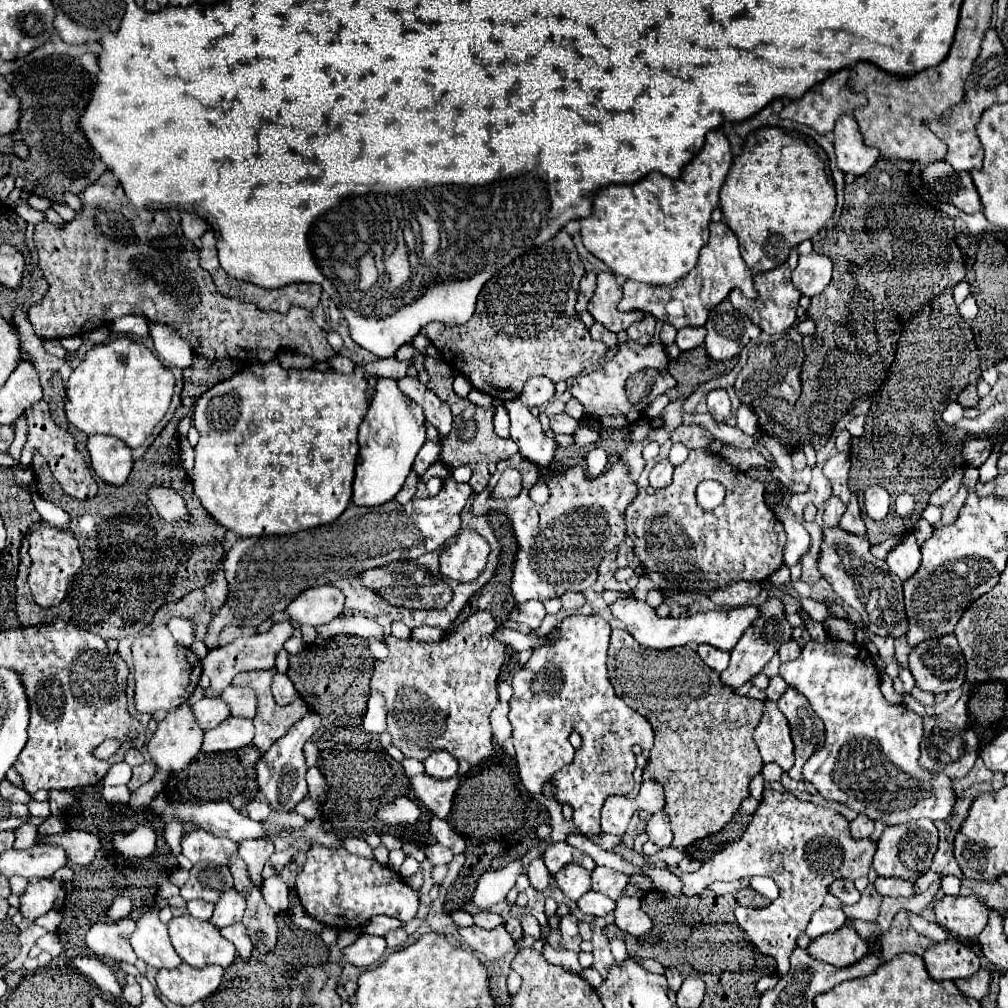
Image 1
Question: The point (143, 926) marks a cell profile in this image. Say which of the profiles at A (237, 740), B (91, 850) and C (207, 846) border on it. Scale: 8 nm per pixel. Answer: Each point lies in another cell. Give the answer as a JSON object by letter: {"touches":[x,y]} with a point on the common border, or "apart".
{"A":"apart","B":"apart","C":"apart"}

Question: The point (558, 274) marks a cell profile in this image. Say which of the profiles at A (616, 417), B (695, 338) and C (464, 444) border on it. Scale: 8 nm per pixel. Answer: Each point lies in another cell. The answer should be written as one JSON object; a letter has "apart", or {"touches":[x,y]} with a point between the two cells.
{"A":{"touches":[584,372]},"B":"apart","C":{"touches":[447,364]}}

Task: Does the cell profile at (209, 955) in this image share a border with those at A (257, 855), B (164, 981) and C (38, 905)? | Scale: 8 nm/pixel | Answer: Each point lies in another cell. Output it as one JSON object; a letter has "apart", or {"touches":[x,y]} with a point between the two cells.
{"A":"apart","B":{"touches":[203,966]},"C":"apart"}

